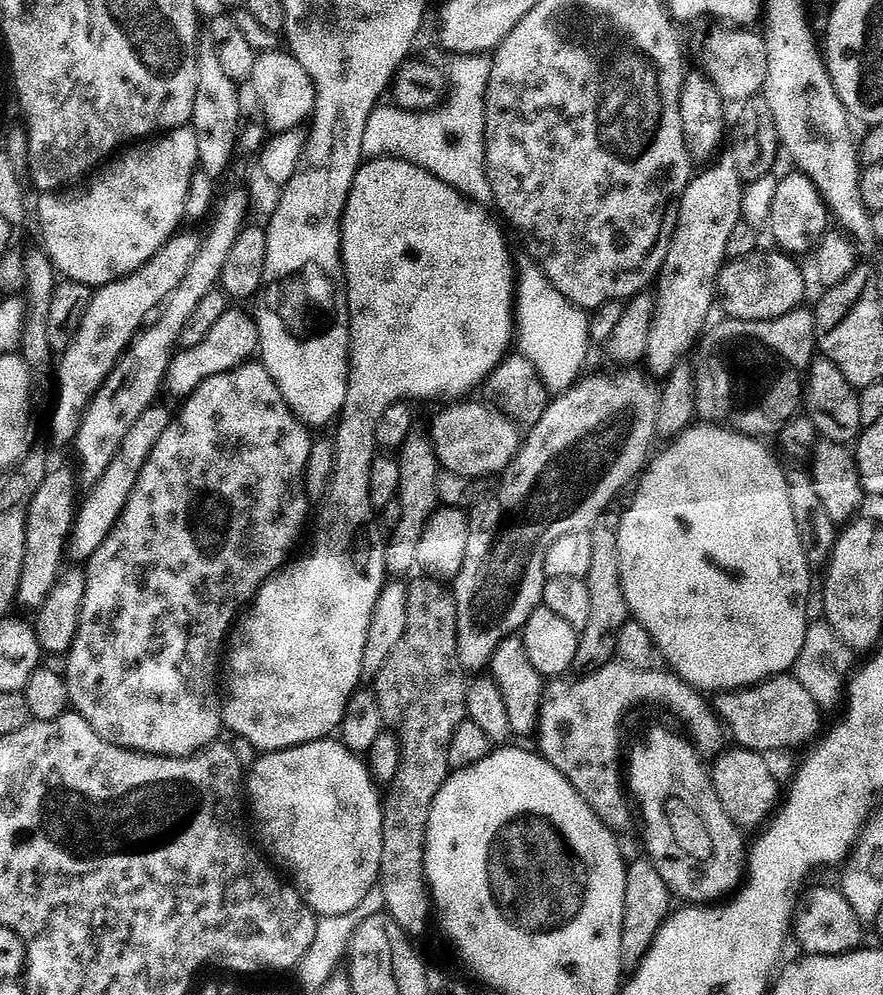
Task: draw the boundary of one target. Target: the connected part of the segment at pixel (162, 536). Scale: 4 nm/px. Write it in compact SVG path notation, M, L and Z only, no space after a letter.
M249 362L230 372L210 376L192 391L183 401L184 409L173 419L171 426L158 438L158 446L150 454L142 474L126 502L120 521L111 534L87 562L84 577L86 594L82 602L80 618L116 618L116 648L144 648L144 698L126 700L122 706L112 706L106 712L106 724L99 728L94 722L87 724L106 742L119 748L130 748L149 756L194 756L205 748L212 747L225 731L222 711L222 688L216 685L216 675L222 672L222 653L230 636L230 629L237 623L242 610L256 599L256 594L271 576L289 563L292 547L308 520L308 492L304 489L304 475L308 472L308 459L312 456L312 440L309 429L301 424L292 412L274 378L260 362Z

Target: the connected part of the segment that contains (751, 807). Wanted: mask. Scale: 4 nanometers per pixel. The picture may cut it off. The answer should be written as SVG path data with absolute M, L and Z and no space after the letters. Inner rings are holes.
M739 746L733 749L733 752L725 750L715 757L710 768L712 785L718 794L718 802L722 802L722 810L726 810L730 822L734 822L742 830L756 827L759 829L773 815L781 799L782 788L780 792L780 784L768 765L769 757L765 753L751 752L750 749Z

